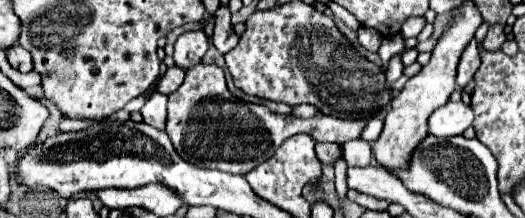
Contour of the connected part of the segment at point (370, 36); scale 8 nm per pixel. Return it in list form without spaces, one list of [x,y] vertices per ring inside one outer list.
[[[360,28],[358,30],[358,42],[370,50],[370,52],[378,52],[380,48],[380,42],[382,42],[382,36],[378,32],[374,32],[372,28]]]

